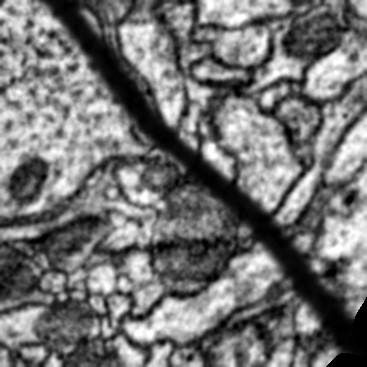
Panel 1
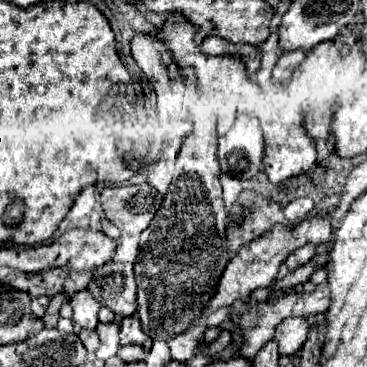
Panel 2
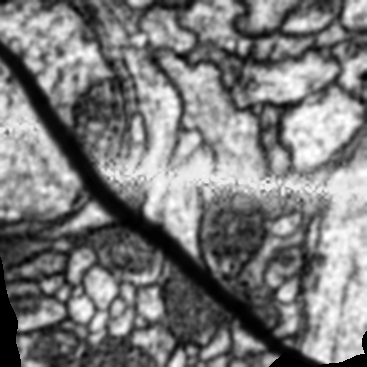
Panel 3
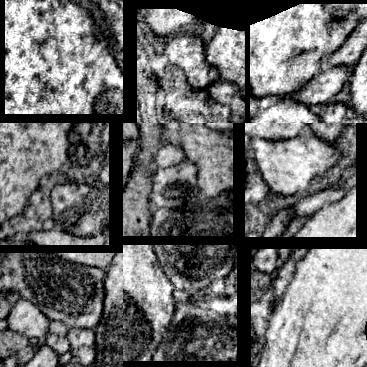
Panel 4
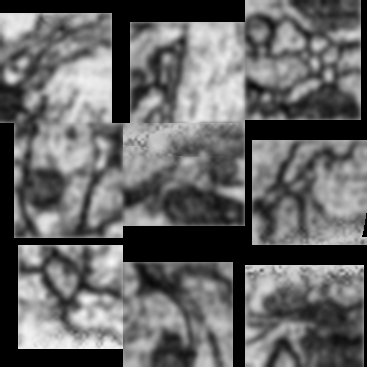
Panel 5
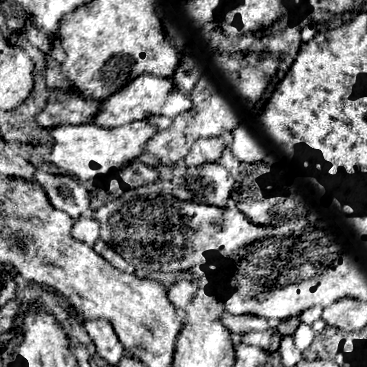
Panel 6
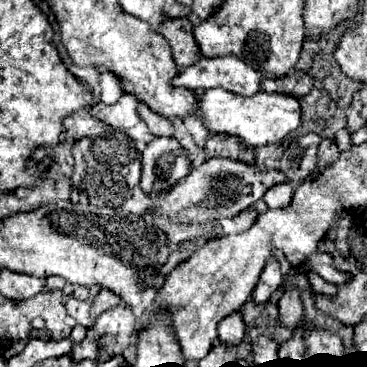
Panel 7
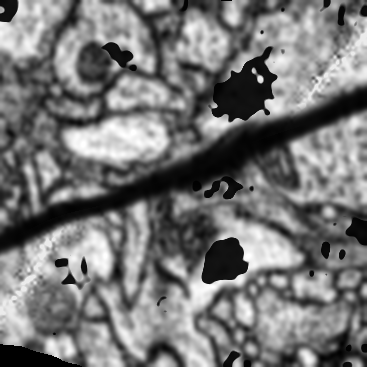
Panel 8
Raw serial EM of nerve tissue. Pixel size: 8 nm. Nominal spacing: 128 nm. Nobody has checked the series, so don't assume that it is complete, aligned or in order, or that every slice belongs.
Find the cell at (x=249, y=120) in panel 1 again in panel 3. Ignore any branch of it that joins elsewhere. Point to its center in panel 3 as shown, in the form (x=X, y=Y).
(x=236, y=136)

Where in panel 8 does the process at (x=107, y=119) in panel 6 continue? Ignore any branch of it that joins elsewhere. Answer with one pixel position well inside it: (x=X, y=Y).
(x=134, y=90)

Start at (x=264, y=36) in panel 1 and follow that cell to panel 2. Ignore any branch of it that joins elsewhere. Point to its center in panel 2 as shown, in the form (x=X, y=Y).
(x=238, y=17)

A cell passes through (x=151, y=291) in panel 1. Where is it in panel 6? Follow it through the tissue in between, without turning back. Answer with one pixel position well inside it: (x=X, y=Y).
(x=269, y=340)

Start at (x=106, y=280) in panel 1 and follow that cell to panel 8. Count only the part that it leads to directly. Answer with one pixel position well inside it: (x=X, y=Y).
(x=315, y=284)

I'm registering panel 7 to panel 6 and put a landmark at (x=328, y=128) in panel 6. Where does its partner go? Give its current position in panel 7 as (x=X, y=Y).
(x=4, y=63)

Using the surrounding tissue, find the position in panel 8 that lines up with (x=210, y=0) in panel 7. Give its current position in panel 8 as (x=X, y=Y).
(x=136, y=5)

